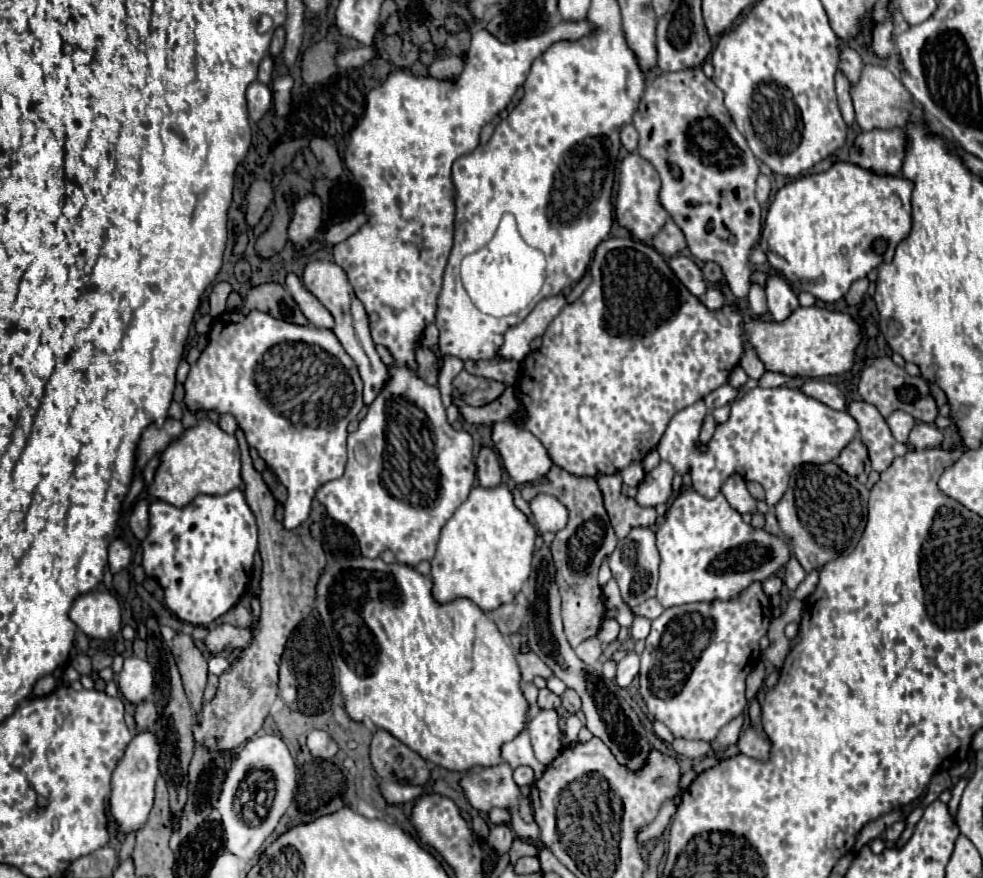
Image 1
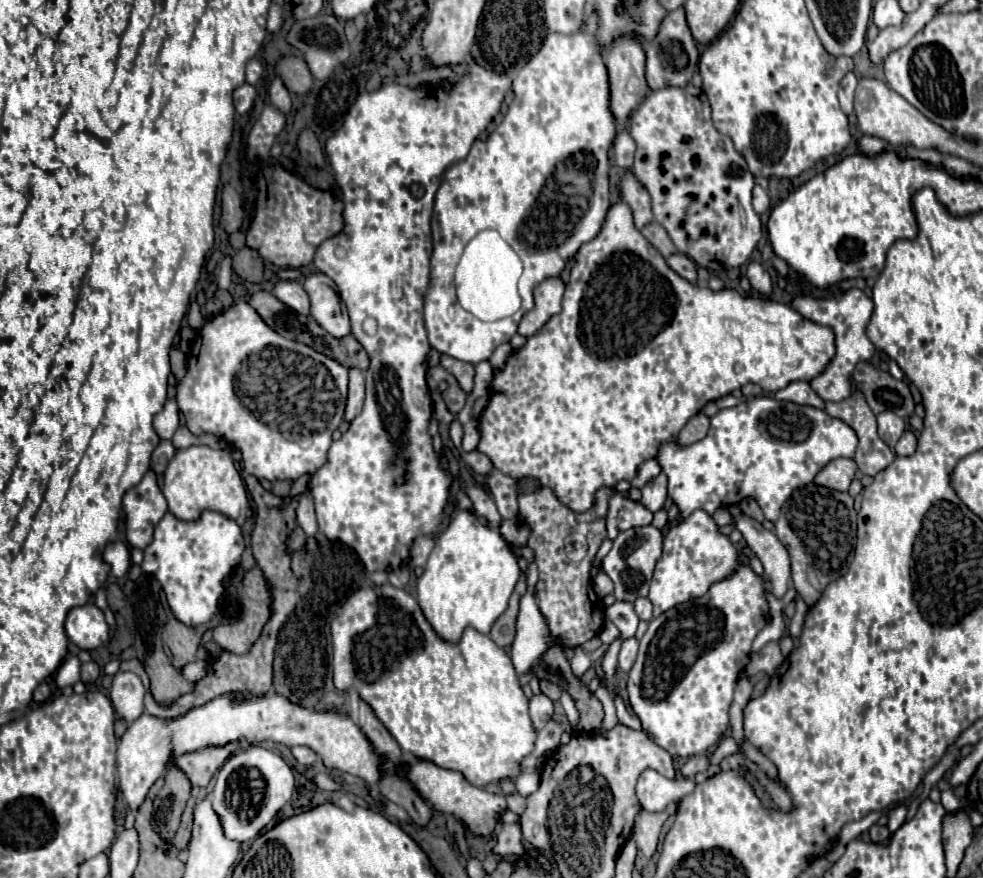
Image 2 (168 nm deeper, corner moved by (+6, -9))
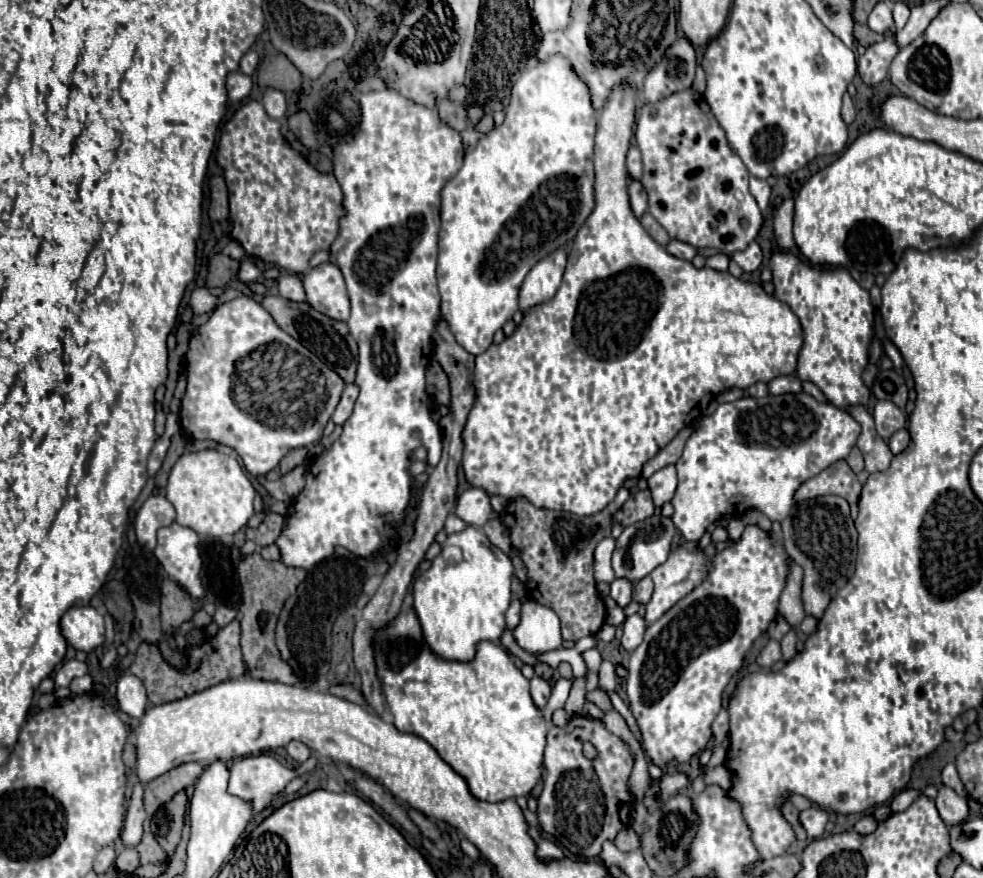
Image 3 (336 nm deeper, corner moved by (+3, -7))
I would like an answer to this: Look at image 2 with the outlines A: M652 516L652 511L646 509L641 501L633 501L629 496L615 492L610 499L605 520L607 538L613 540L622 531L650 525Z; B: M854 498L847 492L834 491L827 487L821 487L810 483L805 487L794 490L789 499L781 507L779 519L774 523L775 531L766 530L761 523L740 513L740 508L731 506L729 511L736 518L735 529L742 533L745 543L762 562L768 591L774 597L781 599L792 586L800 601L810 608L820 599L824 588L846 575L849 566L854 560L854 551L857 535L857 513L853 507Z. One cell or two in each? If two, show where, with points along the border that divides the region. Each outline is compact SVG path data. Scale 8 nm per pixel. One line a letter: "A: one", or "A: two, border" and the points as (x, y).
A: one
B: two, border (774, 531), (775, 536), (787, 551), (790, 559), (789, 583), (791, 585)

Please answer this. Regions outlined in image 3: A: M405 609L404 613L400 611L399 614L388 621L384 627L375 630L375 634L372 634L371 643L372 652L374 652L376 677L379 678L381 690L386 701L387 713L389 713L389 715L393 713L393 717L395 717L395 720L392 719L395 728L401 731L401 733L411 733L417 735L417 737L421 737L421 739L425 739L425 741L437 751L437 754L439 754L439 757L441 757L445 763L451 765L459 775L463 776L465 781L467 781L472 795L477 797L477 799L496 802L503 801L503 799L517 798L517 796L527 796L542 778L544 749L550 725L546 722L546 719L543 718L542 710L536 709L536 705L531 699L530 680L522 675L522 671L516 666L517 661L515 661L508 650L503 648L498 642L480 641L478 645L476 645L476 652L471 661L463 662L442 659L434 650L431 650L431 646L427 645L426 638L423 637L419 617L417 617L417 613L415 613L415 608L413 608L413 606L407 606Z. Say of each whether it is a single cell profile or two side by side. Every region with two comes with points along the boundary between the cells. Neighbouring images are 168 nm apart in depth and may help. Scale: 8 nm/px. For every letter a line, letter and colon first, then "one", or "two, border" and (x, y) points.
A: one

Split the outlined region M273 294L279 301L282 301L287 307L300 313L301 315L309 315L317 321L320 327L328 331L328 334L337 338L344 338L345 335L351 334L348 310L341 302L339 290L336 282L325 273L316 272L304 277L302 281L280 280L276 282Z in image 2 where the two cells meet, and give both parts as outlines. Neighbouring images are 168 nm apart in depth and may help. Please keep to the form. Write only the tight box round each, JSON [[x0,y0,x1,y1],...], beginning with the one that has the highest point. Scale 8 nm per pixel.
[[302,273,351,338],[273,280,310,315]]

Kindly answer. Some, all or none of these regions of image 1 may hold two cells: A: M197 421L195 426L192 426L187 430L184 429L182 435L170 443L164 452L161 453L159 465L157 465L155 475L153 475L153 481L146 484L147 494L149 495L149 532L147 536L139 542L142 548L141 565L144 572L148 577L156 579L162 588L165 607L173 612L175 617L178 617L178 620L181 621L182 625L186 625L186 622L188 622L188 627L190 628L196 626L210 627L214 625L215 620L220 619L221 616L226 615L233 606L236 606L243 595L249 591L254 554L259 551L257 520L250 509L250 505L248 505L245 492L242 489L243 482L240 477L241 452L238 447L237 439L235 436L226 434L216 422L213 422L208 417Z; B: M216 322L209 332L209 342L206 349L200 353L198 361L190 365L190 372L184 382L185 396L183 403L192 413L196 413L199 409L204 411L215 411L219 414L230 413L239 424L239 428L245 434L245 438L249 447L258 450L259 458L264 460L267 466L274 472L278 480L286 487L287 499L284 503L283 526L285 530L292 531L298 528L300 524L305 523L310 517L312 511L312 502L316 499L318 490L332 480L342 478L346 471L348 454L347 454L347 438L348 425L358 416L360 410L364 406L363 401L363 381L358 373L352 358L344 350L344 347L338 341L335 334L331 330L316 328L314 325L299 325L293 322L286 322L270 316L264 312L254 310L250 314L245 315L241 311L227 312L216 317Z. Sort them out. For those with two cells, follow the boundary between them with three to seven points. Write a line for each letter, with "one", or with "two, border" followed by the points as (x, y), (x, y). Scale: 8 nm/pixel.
A: two, border (241, 488), (235, 487), (222, 494), (199, 493), (182, 507), (162, 499), (148, 500)
B: one

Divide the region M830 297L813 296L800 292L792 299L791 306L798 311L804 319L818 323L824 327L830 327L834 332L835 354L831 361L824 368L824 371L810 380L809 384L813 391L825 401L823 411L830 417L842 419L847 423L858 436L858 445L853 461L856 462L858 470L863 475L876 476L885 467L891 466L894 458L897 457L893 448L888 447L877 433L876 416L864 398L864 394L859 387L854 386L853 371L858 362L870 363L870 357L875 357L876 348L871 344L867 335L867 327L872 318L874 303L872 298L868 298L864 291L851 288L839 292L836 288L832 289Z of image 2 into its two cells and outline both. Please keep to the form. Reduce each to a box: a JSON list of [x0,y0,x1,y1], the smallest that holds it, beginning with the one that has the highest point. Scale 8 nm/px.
[[791,288,876,402],[823,386,897,476]]

